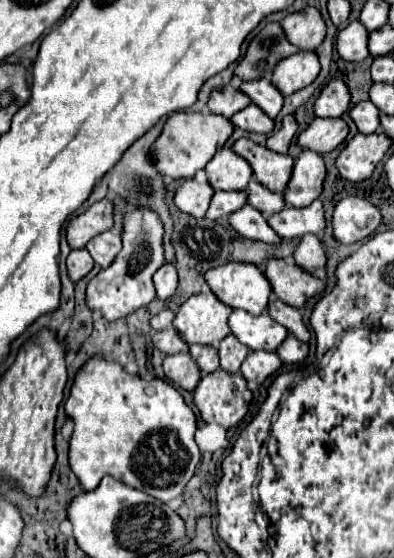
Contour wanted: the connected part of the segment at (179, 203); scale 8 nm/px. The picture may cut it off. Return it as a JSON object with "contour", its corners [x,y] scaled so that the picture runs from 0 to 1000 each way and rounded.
{"contour":[[[508,303],[495,310],[492,321],[467,324],[467,332],[457,339],[447,339],[437,360],[457,378],[508,392],[523,385],[528,357],[538,357],[538,349],[543,346],[528,335],[523,308],[518,303]]]}

